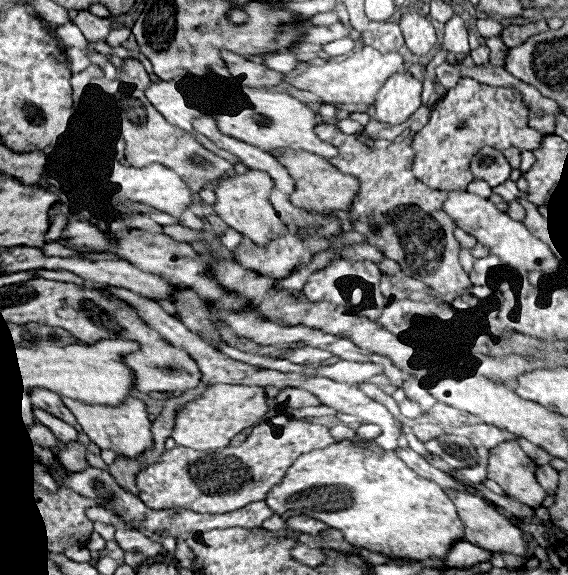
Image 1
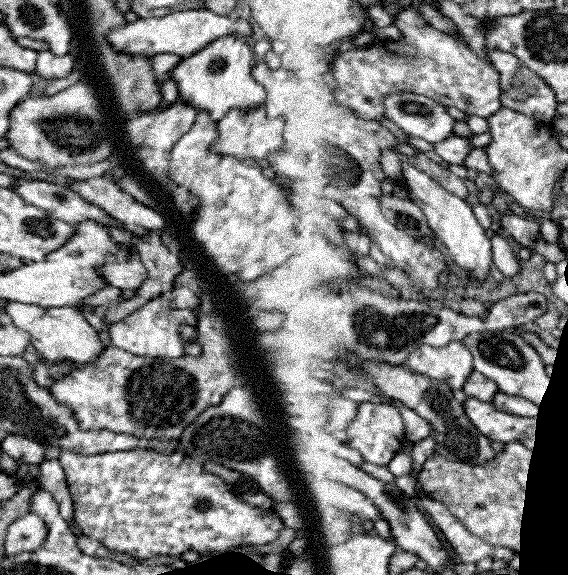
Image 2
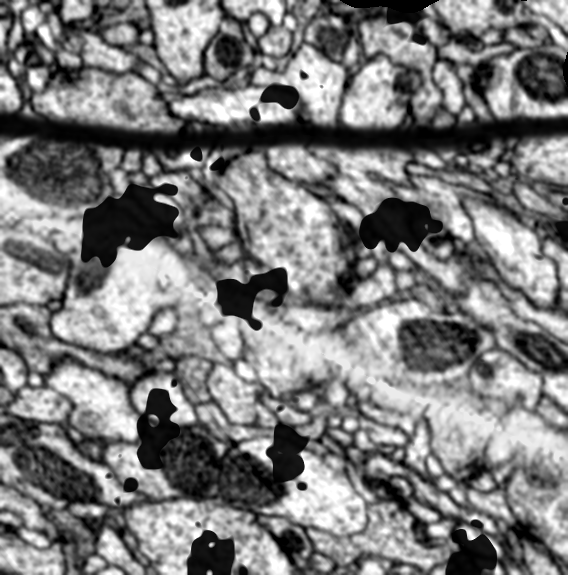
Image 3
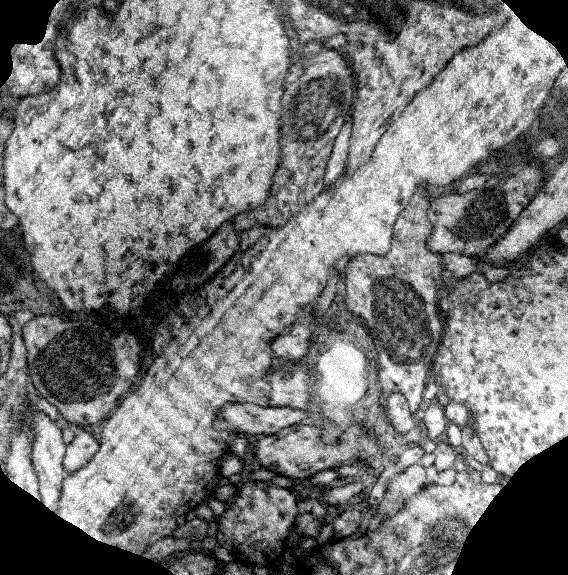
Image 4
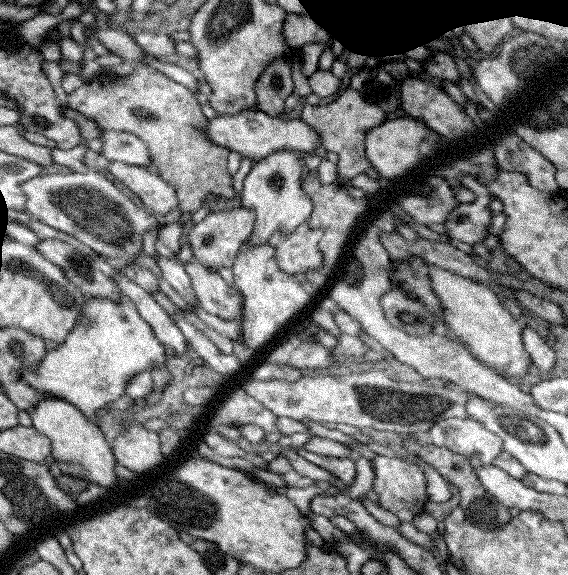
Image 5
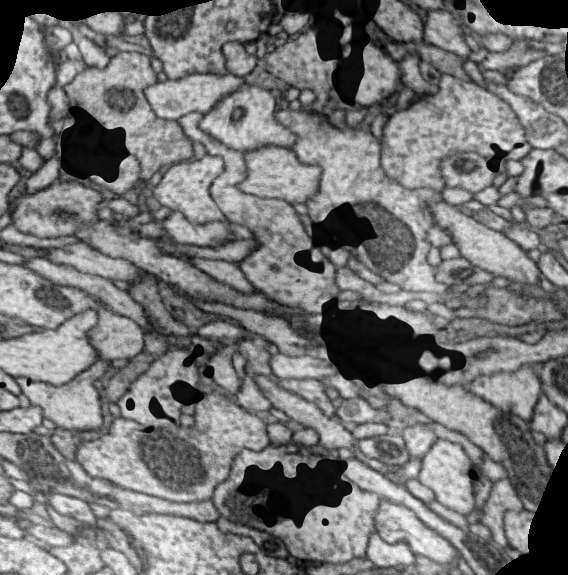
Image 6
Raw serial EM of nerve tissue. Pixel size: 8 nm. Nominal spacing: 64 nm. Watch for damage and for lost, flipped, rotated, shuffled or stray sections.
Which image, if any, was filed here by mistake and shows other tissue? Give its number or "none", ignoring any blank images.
4

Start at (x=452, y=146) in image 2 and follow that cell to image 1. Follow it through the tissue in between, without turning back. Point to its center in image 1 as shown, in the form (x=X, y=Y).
(x=509, y=191)

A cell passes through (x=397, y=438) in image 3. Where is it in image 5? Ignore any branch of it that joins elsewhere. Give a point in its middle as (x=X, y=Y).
(x=307, y=469)

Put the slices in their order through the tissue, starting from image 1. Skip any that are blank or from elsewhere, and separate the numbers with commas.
1, 6, 2, 5, 3

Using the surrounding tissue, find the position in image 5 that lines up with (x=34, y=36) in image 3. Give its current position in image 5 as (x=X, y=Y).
(x=69, y=39)

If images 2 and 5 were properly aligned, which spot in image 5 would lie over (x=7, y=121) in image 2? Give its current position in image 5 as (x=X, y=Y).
(x=32, y=194)

